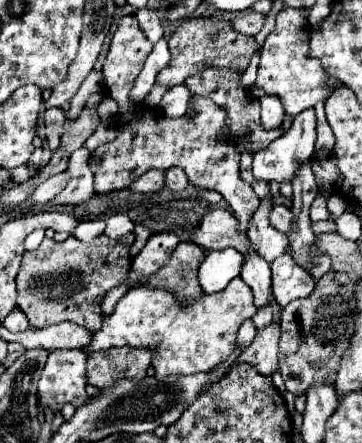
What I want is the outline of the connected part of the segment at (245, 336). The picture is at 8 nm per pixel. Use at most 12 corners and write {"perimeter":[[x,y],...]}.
{"perimeter":[[246,319],[238,329],[238,345],[252,343],[256,327]]}

